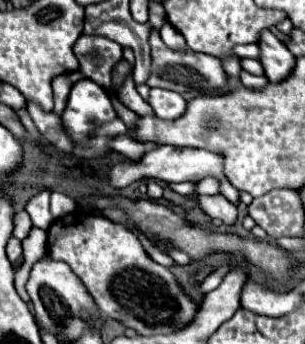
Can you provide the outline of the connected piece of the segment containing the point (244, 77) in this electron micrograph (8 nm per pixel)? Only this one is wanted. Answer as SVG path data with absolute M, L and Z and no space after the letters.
M241 71L241 75L239 75L239 79L241 79L241 83L245 85L245 87L265 87L267 85L267 79L263 77L263 75L251 75L251 73L247 73L247 71Z

